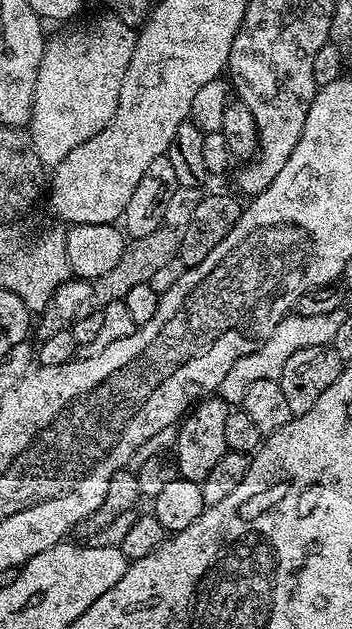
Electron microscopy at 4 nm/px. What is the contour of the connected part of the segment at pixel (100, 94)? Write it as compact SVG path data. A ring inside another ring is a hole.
M103 17L72 34L51 37L41 56L28 131L36 154L48 170L58 167L76 146L90 141L108 126L115 116L116 106L119 105L120 86L131 61L132 50L135 49L137 31L114 17Z

